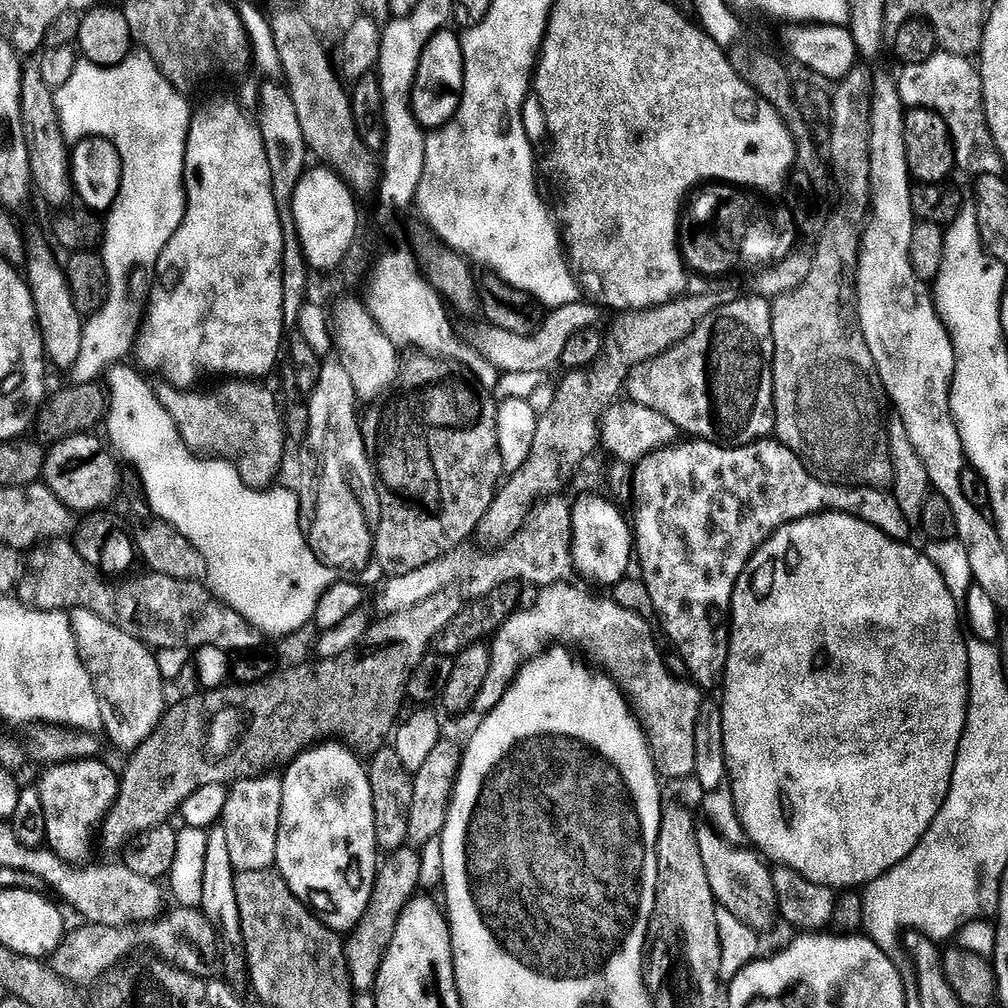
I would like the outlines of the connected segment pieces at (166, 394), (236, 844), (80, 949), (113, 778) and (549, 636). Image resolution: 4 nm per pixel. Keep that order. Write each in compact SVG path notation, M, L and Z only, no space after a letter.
M254 380L226 382L212 392L179 389L167 382L154 390L154 398L175 422L181 443L191 451L225 459L237 459L243 484L256 491L269 491L278 479L286 445L285 421L275 394Z
M279 775L241 780L231 789L224 807L222 825L230 848L230 862L237 873L244 872L244 866L239 864L252 864L252 872L263 872L275 865L276 839L280 829L276 812L282 814L282 779Z
M144 922L139 926L127 926L115 928L114 926L88 924L67 933L64 941L57 946L50 956L50 969L52 972L67 982L77 986L84 984L95 985L112 969L119 969L125 963L123 961L135 948L153 948L165 961L165 965L188 972L189 975L200 978L200 960L196 960L196 952L188 948L188 944L180 944L176 940L176 932L168 928L168 924Z
M100 758L90 760L70 760L64 764L53 764L43 769L40 776L38 791L42 800L42 810L45 811L46 844L52 847L59 859L71 866L80 866L84 859L92 852L92 843L97 843L98 829L103 825L108 811L114 806L116 795L120 789L120 776L112 773Z
M569 582L541 587L532 604L518 607L501 625L490 644L492 660L486 664L492 671L492 680L487 680L488 692L476 696L480 704L474 701L472 707L476 712L484 712L484 708L492 704L492 696L504 696L521 668L549 646L577 644L601 664L600 668L619 685L630 701L651 745L657 769L664 776L683 781L688 778L683 776L697 771L696 723L699 725L702 720L701 689L695 683L683 684L672 677L642 617L627 612L612 600L599 600L586 589L574 585Z

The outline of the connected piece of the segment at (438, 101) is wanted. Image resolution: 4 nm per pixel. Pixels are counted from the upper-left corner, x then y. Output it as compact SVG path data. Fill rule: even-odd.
M441 30L433 34L420 56L416 81L412 87L412 112L420 127L435 130L455 118L460 108L464 86L464 64L461 37L455 31Z

